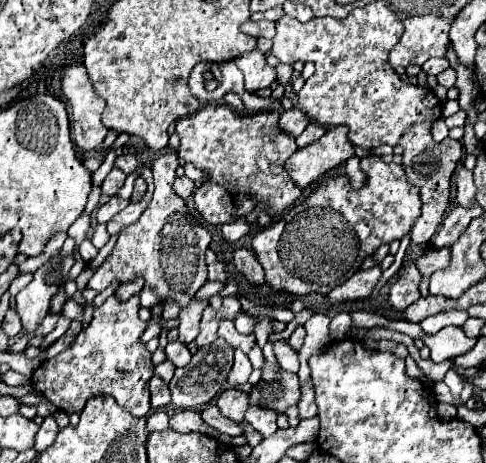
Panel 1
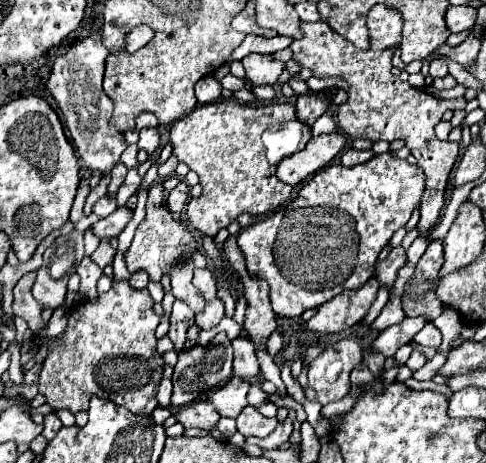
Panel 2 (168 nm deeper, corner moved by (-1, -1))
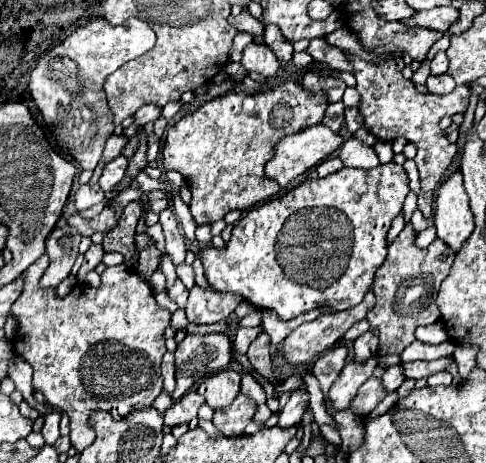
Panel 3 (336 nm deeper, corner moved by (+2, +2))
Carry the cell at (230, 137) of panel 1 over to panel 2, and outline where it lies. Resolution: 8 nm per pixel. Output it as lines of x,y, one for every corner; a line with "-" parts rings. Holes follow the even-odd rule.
229,99
229,101
199,105
187,117
173,123
169,137
173,143
173,155
177,155
181,163
187,163
189,169
199,175
199,183
203,187
201,197
189,201
187,207
189,221
201,233
215,237
219,229
233,223
241,213
263,217
291,199
293,187
281,183
275,175
275,169
285,157
291,157
293,153
301,151
307,145
307,141
311,139
311,129
295,117
295,107
291,103
269,101
269,103
245,105

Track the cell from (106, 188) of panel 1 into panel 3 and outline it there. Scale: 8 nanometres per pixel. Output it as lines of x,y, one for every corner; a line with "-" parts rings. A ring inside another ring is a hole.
118,156
112,162
108,162
104,172
102,172
102,176
100,176
100,188
104,192
114,190
114,186
124,178
126,166
128,166
128,158
124,158
124,156

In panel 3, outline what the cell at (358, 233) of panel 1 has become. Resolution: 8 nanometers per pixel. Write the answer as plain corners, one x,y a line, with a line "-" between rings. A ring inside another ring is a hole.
394,162
380,164
380,166
372,168
372,170
364,170
364,168
342,168
342,170
338,170
338,172
332,174
332,176
318,178
318,180
306,180
306,182
300,184
298,188
286,192
284,196
280,196
280,198
276,198
276,200
270,200
270,202
266,202
266,204
262,204
262,206
254,208
254,210
248,210
248,212
238,220
238,224
234,226
232,238
230,238
230,242
226,244
226,248
218,250
218,248
214,248
214,246
204,246
204,248
202,248
202,256
200,256
200,260
202,260
202,264
204,264
204,276
206,276
206,280
208,280
208,284
210,284
212,290
224,292
224,294
226,294
226,292
238,294
242,300
254,304
254,306
260,308
260,310
274,310
282,320
292,320
292,318
296,318
296,316
300,316
300,314
304,314
304,312
308,312
308,310
320,308
320,306
328,306
328,308
332,308
332,310
336,310
336,312
348,310
348,308
360,304
362,298
364,298
364,294
372,288
374,274
376,274
376,270
384,264
384,258
386,258
386,254
388,254
386,234
388,234
388,230
390,230
392,220
402,212
402,204
404,204
404,198
406,198
408,192
410,192
410,188
408,188
408,176
406,176
404,168
398,166
398,164
394,164

